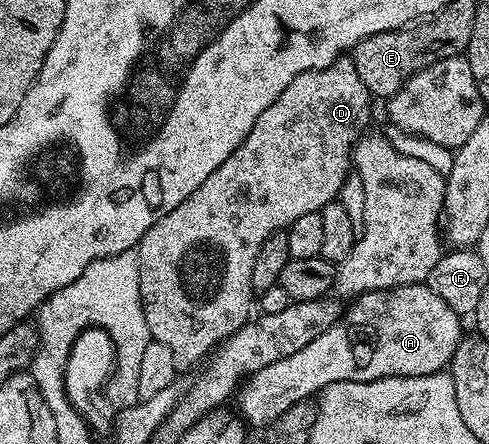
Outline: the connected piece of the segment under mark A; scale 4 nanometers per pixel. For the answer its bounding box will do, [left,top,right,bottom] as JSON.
[238,284,465,428]

